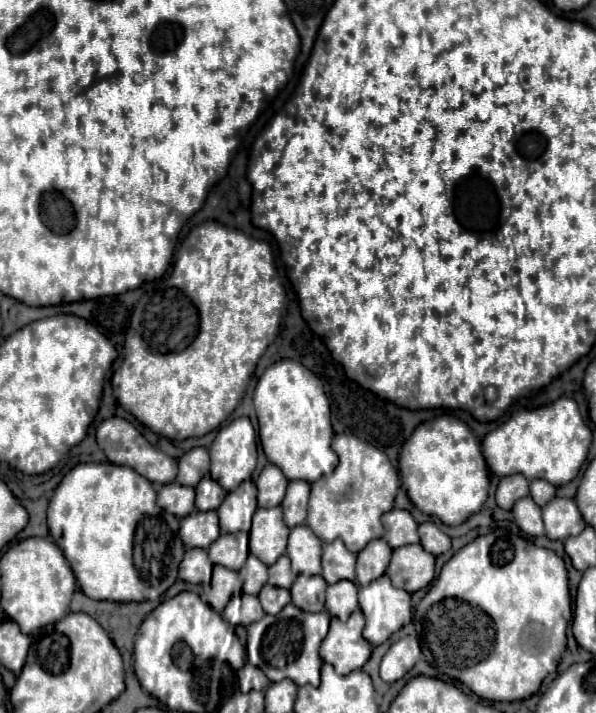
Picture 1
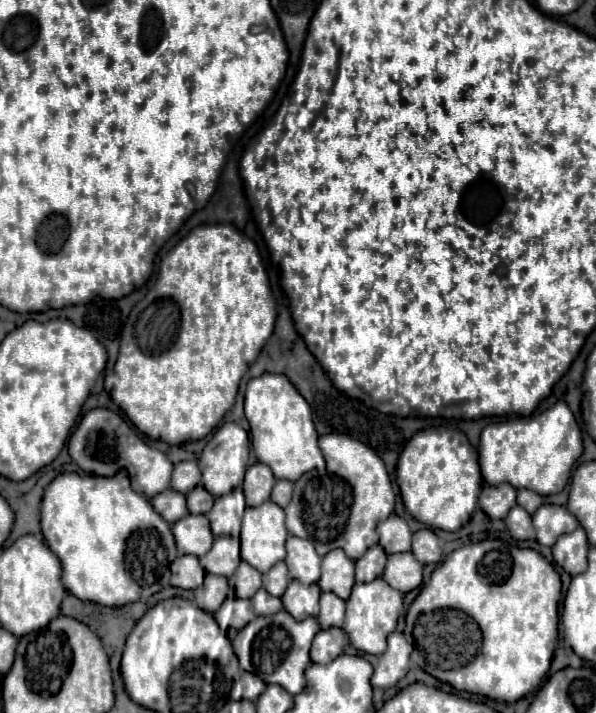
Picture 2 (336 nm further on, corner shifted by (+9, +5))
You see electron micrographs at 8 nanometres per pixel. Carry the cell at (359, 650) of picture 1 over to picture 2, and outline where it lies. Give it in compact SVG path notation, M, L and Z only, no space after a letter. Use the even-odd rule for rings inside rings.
M340 628L320 630L312 640L310 658L316 664L328 664L330 660L342 654L342 646L344 646L344 630Z

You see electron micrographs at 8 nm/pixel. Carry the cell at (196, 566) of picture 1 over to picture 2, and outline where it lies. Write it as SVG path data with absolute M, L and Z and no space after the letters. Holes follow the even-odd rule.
M180 556L170 566L172 578L170 584L182 590L196 590L204 580L204 570L198 564L196 556Z

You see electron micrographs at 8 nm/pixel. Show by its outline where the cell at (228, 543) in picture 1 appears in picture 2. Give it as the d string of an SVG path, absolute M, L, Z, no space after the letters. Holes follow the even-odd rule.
M232 536L216 538L210 552L200 558L200 564L210 574L230 578L240 564L240 542Z

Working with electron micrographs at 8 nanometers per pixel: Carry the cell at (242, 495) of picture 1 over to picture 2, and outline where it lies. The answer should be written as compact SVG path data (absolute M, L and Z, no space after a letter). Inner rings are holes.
M234 488L234 492L216 498L214 508L208 512L214 536L238 536L244 508L246 504L242 488Z

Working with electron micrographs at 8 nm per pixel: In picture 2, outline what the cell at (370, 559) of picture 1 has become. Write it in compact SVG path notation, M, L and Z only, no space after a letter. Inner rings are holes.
M376 544L366 550L366 554L356 562L356 582L370 582L378 576L382 576L386 566L386 552Z

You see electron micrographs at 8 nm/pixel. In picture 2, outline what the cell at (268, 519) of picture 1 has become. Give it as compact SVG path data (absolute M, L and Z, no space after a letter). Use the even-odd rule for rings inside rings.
M268 500L268 502L264 502L256 508L245 509L240 532L240 556L250 566L258 568L264 574L276 562L284 560L284 556L286 556L286 548L284 548L286 538L288 538L288 530L284 526L284 510L278 504Z

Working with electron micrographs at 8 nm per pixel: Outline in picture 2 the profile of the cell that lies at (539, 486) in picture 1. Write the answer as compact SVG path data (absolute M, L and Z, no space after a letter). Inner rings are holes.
M518 490L518 506L526 508L526 512L534 514L540 504L542 504L542 496L538 496L536 492L532 492L532 490Z

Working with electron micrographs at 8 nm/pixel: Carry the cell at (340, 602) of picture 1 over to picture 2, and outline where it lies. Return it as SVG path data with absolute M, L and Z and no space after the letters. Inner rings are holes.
M326 592L320 596L320 614L318 614L318 624L322 630L326 628L342 628L344 624L344 610L346 610L346 602L342 598L338 598L332 592Z

